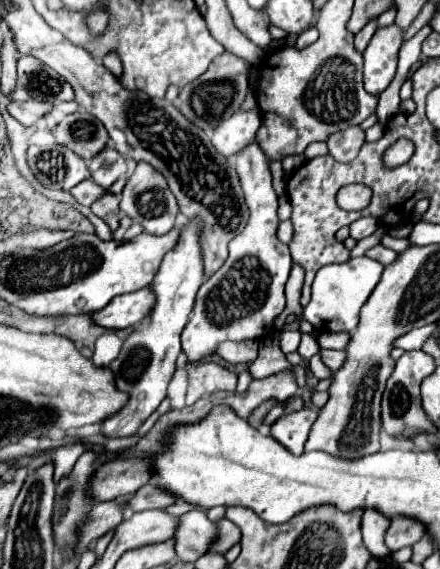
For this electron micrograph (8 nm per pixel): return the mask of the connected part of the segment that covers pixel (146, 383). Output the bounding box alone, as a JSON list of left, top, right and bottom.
[103,220,203,436]

